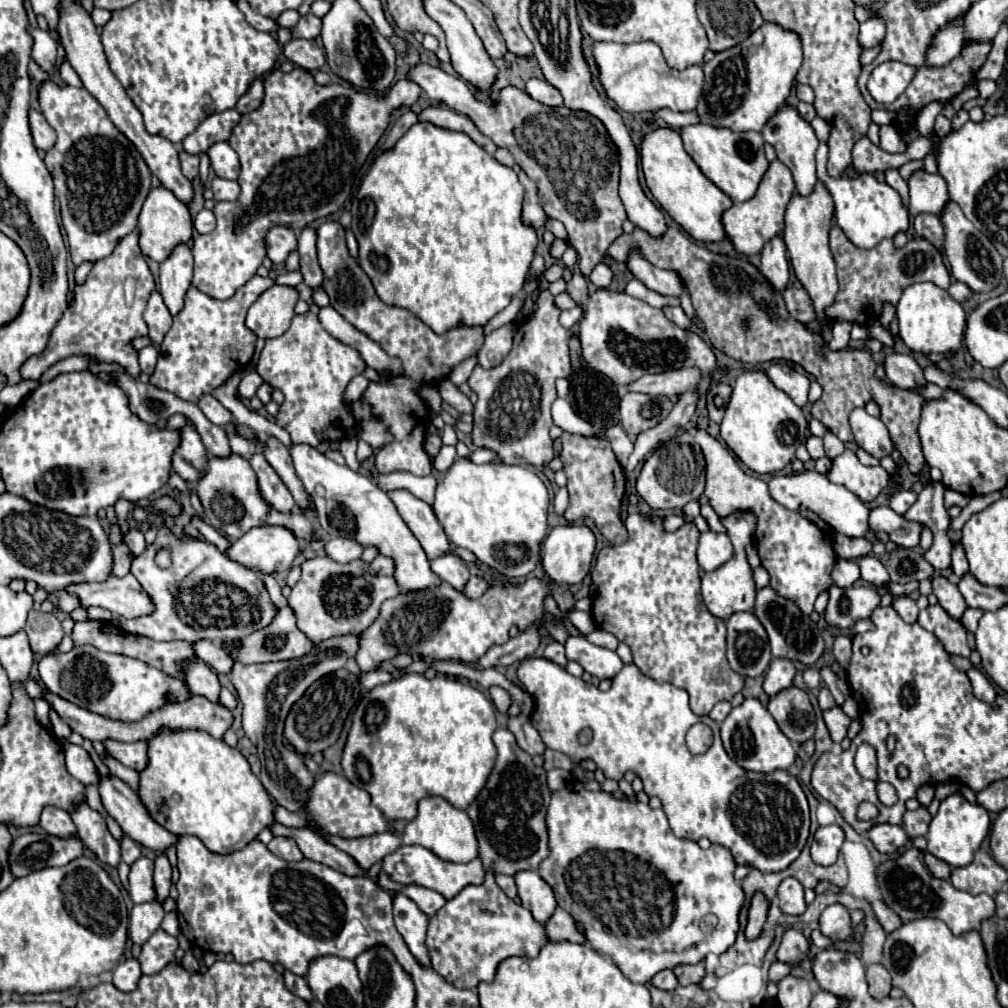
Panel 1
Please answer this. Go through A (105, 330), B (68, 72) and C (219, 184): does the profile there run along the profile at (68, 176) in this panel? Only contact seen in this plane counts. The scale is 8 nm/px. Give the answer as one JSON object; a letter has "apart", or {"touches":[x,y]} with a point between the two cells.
{"A":{"touches":[115,247]},"B":{"touches":[74,85]},"C":"apart"}

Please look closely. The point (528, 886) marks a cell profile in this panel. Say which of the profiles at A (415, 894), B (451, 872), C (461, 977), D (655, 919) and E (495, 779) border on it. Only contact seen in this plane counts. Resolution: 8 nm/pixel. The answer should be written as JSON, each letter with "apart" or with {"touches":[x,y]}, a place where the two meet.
{"A":"apart","B":"apart","C":{"touches":[531,914]},"D":{"touches":[549,885]},"E":{"touches":[524,869]}}

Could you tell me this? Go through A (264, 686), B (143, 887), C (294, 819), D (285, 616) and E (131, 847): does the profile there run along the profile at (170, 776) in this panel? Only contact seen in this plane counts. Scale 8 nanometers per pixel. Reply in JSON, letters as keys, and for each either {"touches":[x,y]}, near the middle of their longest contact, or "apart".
{"A":{"touches":[264,787]},"B":"apart","C":{"touches":[272,809]},"D":"apart","E":"apart"}

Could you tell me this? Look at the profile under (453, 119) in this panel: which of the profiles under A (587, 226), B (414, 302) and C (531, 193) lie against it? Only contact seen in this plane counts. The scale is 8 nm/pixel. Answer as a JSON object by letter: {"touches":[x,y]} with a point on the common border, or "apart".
{"A":{"touches":[469,119]},"B":{"touches":[458,131]},"C":"apart"}

